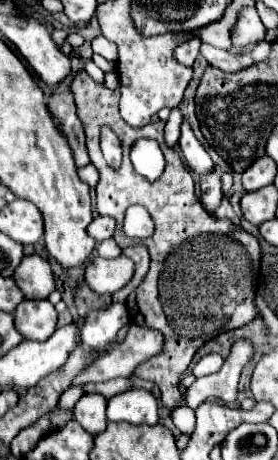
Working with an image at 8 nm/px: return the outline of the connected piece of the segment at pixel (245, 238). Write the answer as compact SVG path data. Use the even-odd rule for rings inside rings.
M79 70L73 80L71 80L71 86L69 86L75 94L75 102L77 102L77 110L79 110L79 118L83 120L83 126L85 126L85 134L87 134L87 148L89 148L89 156L91 156L91 162L97 166L101 178L97 182L97 212L103 214L103 216L111 216L117 220L117 228L115 228L115 234L113 234L113 240L125 248L129 244L137 244L137 242L143 242L147 248L149 248L149 254L151 254L151 268L147 272L147 278L141 282L139 290L135 290L135 294L131 294L131 298L127 298L127 310L129 310L129 318L139 324L139 326L147 326L151 330L157 330L163 334L163 350L159 354L155 354L153 358L149 358L147 362L139 364L135 368L135 376L141 378L141 380L149 380L149 382L155 382L161 390L161 400L167 408L175 408L181 400L181 392L179 392L179 380L181 376L185 374L185 370L189 368L195 352L211 338L219 336L221 332L229 332L229 330L235 330L235 328L241 328L245 324L249 324L251 320L255 320L259 316L259 310L255 306L255 280L259 276L259 264L261 264L261 246L259 246L259 240L245 232L241 226L235 226L231 224L227 218L215 218L211 216L207 210L203 210L203 204L199 200L199 196L195 194L195 182L193 182L193 176L189 172L189 168L183 164L181 156L177 154L175 148L167 146L165 144L165 138L163 138L163 128L165 128L165 122L157 120L157 122L151 122L143 128L133 128L133 126L127 126L127 122L123 122L121 114L119 114L119 90L109 90L105 84L99 84L95 82L85 70ZM103 124L109 124L113 128L113 132L119 136L121 140L121 146L123 146L123 166L119 170L113 170L111 166L105 164L105 158L101 154L101 148L99 148L99 130ZM139 138L153 138L159 142L165 158L167 158L167 166L165 166L165 172L159 180L155 182L149 182L147 178L141 178L139 174L135 174L133 166L131 166L131 160L129 160L129 150L133 146L135 140ZM131 204L141 204L147 208L147 212L151 214L153 222L155 222L155 232L151 238L127 238L125 232L123 232L123 216L125 216L125 210L131 206Z

